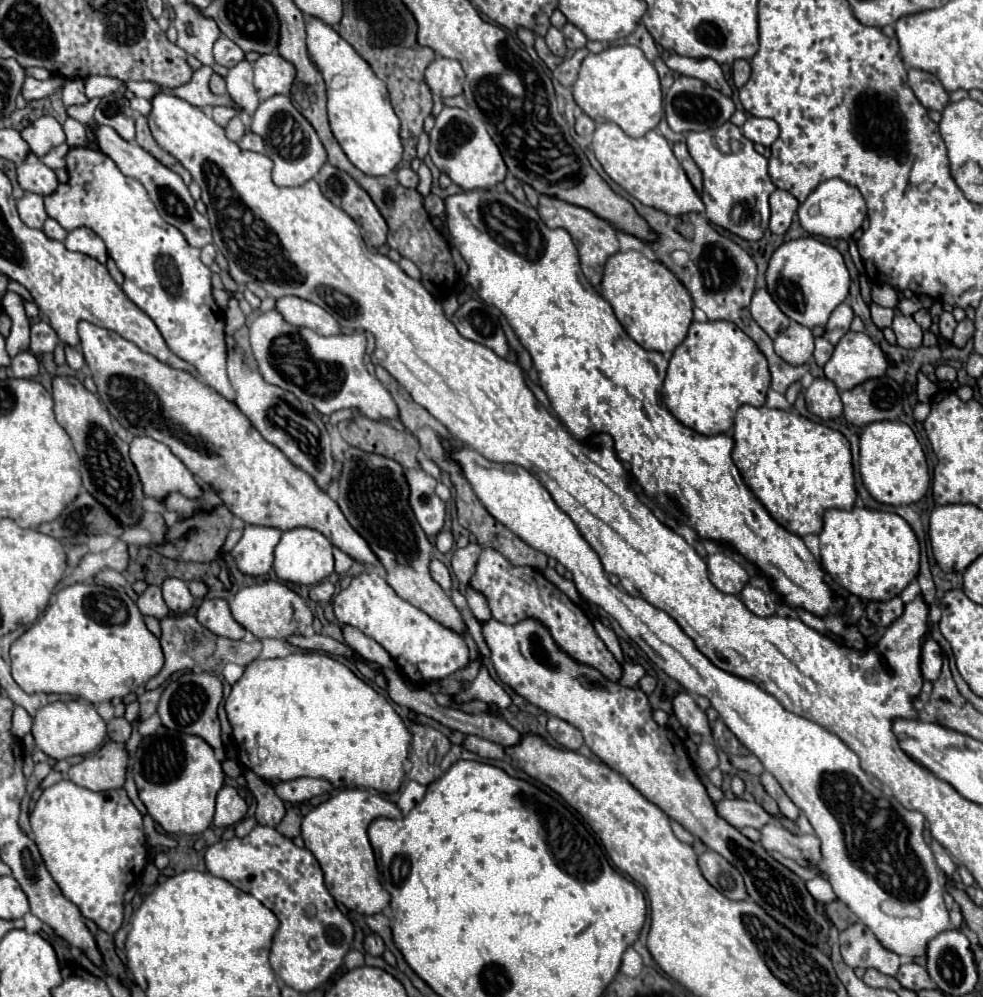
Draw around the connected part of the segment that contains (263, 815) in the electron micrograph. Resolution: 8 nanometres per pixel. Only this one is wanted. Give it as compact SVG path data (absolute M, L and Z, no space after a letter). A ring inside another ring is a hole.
M245 771L243 773L247 779L247 785L251 789L251 793L257 799L257 811L255 811L255 819L259 825L269 825L269 827L277 827L281 823L281 819L285 817L285 805L283 801L277 797L275 789L259 779L253 771Z

